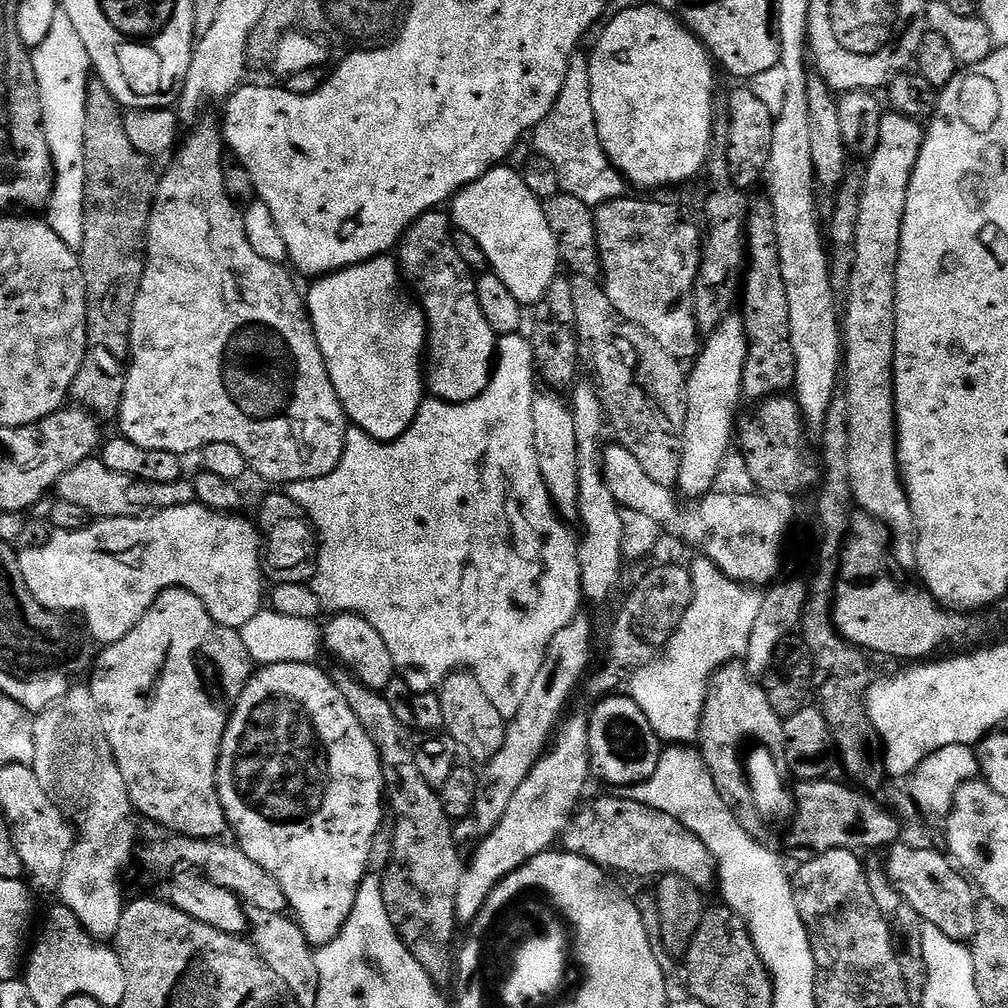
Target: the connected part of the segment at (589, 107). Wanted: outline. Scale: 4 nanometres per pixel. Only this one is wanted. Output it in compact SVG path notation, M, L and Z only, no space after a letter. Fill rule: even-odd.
M577 50L570 58L566 70L566 82L558 90L558 98L531 133L530 140L536 143L535 151L546 158L558 170L560 191L586 202L590 206L619 200L625 195L626 181L620 171L608 161L598 138L594 122L594 106L590 102L590 74L588 73L588 56Z

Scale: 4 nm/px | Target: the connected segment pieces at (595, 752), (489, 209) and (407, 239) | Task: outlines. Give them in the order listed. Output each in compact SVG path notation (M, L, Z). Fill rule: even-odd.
M609 694L588 716L589 753L595 775L600 775L608 784L617 784L621 790L633 784L645 784L658 767L662 741L656 737L646 714L638 710L628 694ZM624 695L624 696L620 696Z
M508 167L491 168L485 176L457 192L450 201L450 216L456 228L466 230L482 246L489 269L506 282L510 294L520 304L535 306L558 278L556 271L561 271L562 261L558 242L554 242L554 234L546 223L543 203L530 194L519 171Z
M433 210L422 214L404 232L398 245L398 267L407 287L414 293L415 299L424 309L424 318L428 321L428 342L426 345L426 388L437 400L448 404L461 404L478 398L486 390L494 371L494 357L498 352L496 331L482 318L482 306L478 306L476 293L477 277L471 268L458 258L454 250L452 234L453 221L444 210Z

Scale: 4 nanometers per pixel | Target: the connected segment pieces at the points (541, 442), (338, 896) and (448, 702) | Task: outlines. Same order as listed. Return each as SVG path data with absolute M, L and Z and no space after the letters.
M552 390L541 391L534 398L532 413L534 414L534 450L538 454L538 470L542 474L542 482L552 499L552 507L561 517L575 517L579 513L578 506L578 458L577 438L574 434L574 418L571 407L566 403L565 397Z
M315 663L295 666L266 664L248 679L246 690L242 690L236 709L228 720L226 734L222 738L222 746L218 754L218 770L216 771L218 798L234 832L236 828L235 843L246 854L246 858L254 858L254 862L258 862L258 866L262 866L262 870L269 872L278 882L278 886L282 886L282 894L288 899L291 915L298 921L300 929L313 937L322 935L328 927L336 930L346 926L346 918L350 918L354 910L360 884L364 877L369 875L370 846L386 816L384 779L382 778L384 768L380 765L376 747L370 742L370 736L366 734L366 730L362 730L362 722L354 718L354 710L346 706L346 698L338 694L338 686L334 686L331 675L316 667Z
M467 670L451 672L439 685L438 695L444 719L443 731L455 740L459 749L467 751L470 757L478 761L478 764L491 761L505 742L506 718L498 714L494 702L486 698L486 690L482 690L476 675Z

